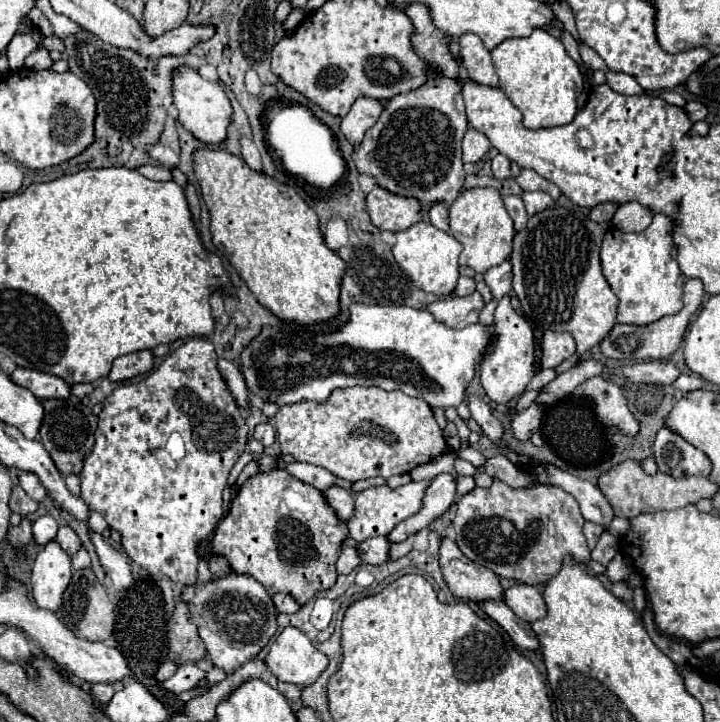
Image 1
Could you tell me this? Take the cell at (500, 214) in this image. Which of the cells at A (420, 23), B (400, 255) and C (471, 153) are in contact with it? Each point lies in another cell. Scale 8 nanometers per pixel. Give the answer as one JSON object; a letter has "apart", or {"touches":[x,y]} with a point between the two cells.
{"A":{"touches":[456,198]},"B":{"touches":[461,244]},"C":"apart"}

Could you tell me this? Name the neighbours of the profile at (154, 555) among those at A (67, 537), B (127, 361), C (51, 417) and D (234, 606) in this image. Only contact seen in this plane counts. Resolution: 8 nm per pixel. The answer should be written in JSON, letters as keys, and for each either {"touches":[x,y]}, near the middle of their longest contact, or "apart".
{"A":"apart","B":{"touches":[144,374]},"C":{"touches":[92,446]},"D":{"touches":[189,583]}}

